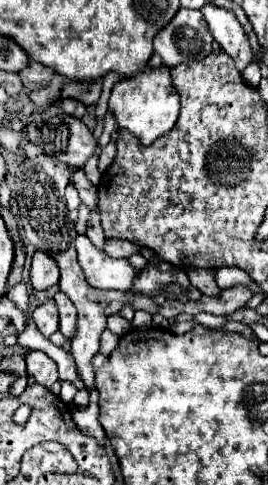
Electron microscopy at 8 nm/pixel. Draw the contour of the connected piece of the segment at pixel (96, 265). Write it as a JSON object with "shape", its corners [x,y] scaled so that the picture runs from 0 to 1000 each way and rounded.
{"shape":[[[284,487],[284,515],[291,515],[291,544],[321,565],[321,581],[358,594],[388,598],[448,598],[485,602],[500,598],[500,577],[530,561],[500,553],[478,532],[410,532],[381,515],[366,515],[328,487]]]}

